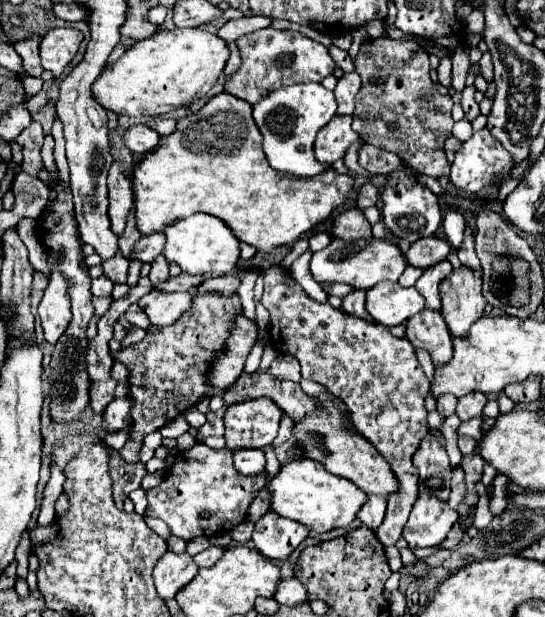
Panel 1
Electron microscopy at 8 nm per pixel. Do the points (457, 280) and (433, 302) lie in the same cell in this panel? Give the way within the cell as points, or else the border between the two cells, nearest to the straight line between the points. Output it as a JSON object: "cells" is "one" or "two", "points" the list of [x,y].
{"cells":"two","points":[[441,311],[442,302],[439,294],[439,286],[440,283],[447,276],[449,276],[451,272],[453,272],[454,269]]}

